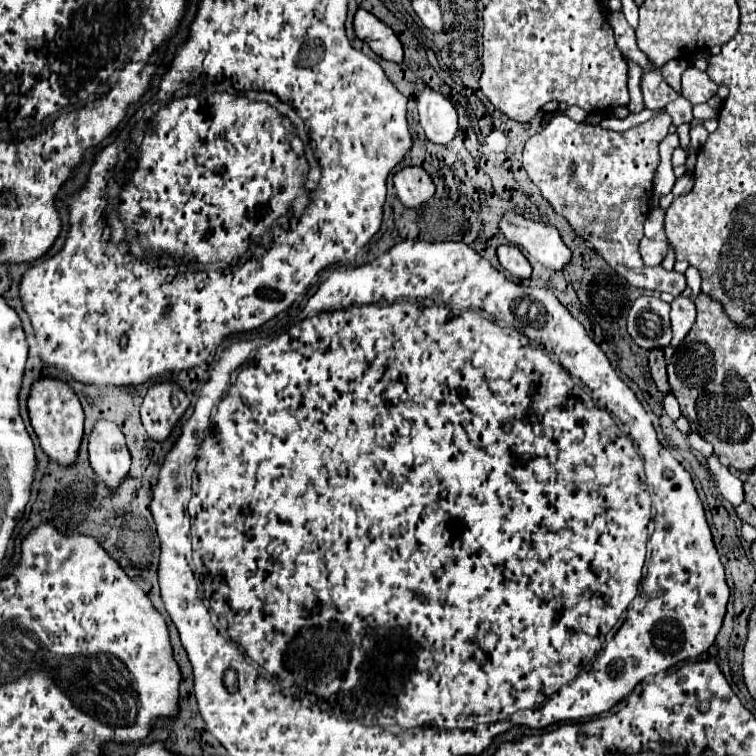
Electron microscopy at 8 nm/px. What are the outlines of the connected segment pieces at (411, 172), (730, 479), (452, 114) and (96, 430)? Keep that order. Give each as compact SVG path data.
M418 166L398 170L394 174L394 188L402 204L408 208L422 206L436 192L430 176L424 172L424 168L418 168Z
M710 456L708 458L708 468L718 484L718 492L732 504L732 506L738 506L744 502L744 488L742 488L742 482L738 476L734 476L730 472L730 468L726 468L724 464L720 464L718 456Z
M424 88L418 94L418 116L426 138L434 144L448 144L458 132L456 108L440 92Z
M98 420L88 436L88 454L96 476L104 480L108 488L114 490L126 478L130 468L130 452L118 424Z

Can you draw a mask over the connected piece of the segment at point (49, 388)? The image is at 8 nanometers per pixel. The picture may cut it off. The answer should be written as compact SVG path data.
M42 376L32 384L32 388L28 392L26 406L28 406L30 424L40 440L42 450L62 466L74 464L74 460L78 456L80 442L82 442L82 434L84 434L84 430L82 430L84 428L84 412L82 412L80 400L74 394L74 390L64 380L58 380L52 376Z

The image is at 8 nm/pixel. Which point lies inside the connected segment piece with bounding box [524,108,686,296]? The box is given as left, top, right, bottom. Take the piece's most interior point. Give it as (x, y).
(600, 180)

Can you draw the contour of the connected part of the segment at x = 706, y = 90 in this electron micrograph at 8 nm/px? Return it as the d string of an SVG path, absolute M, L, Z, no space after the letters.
M688 66L688 70L682 74L682 96L692 104L708 102L716 92L718 92L718 86L708 78L706 72L694 66Z

